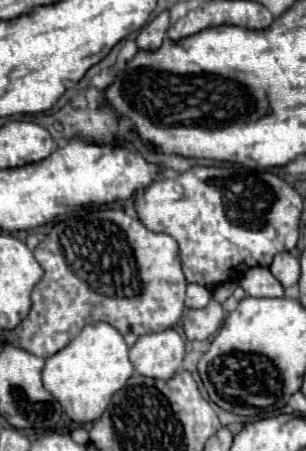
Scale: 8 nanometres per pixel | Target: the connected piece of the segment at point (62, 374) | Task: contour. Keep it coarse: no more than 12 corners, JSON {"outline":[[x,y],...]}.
{"outline":[[108,323],[46,359],[64,413],[94,423],[134,367]]}

